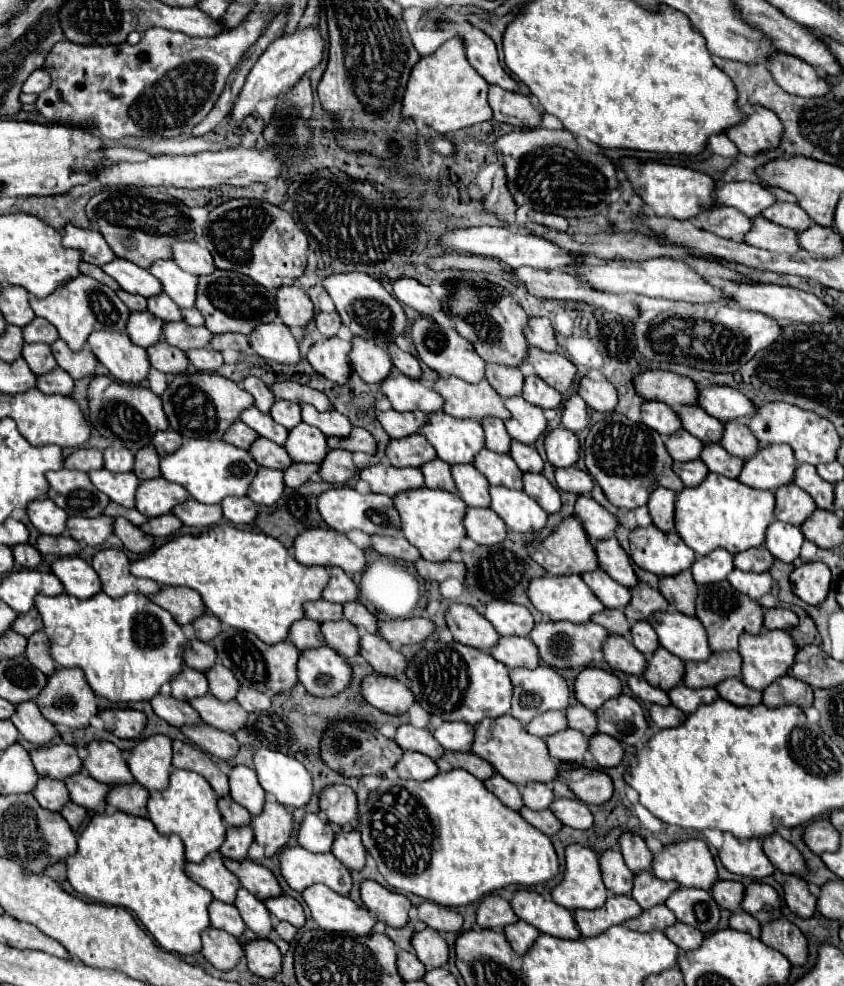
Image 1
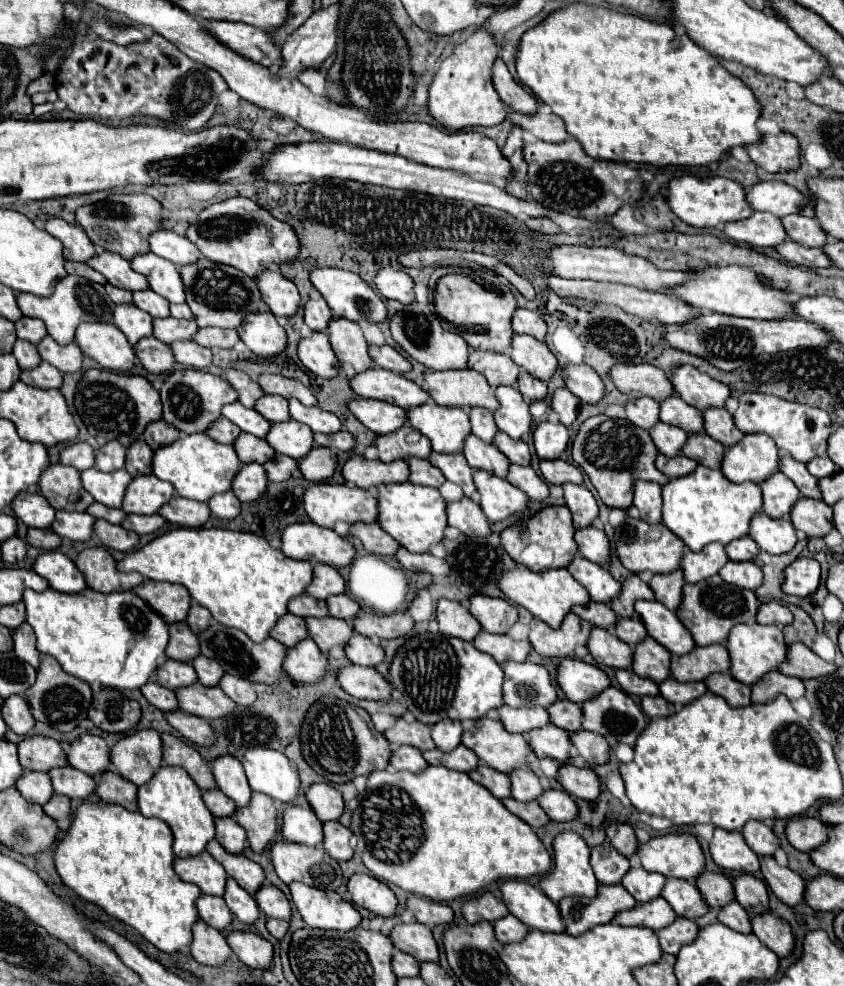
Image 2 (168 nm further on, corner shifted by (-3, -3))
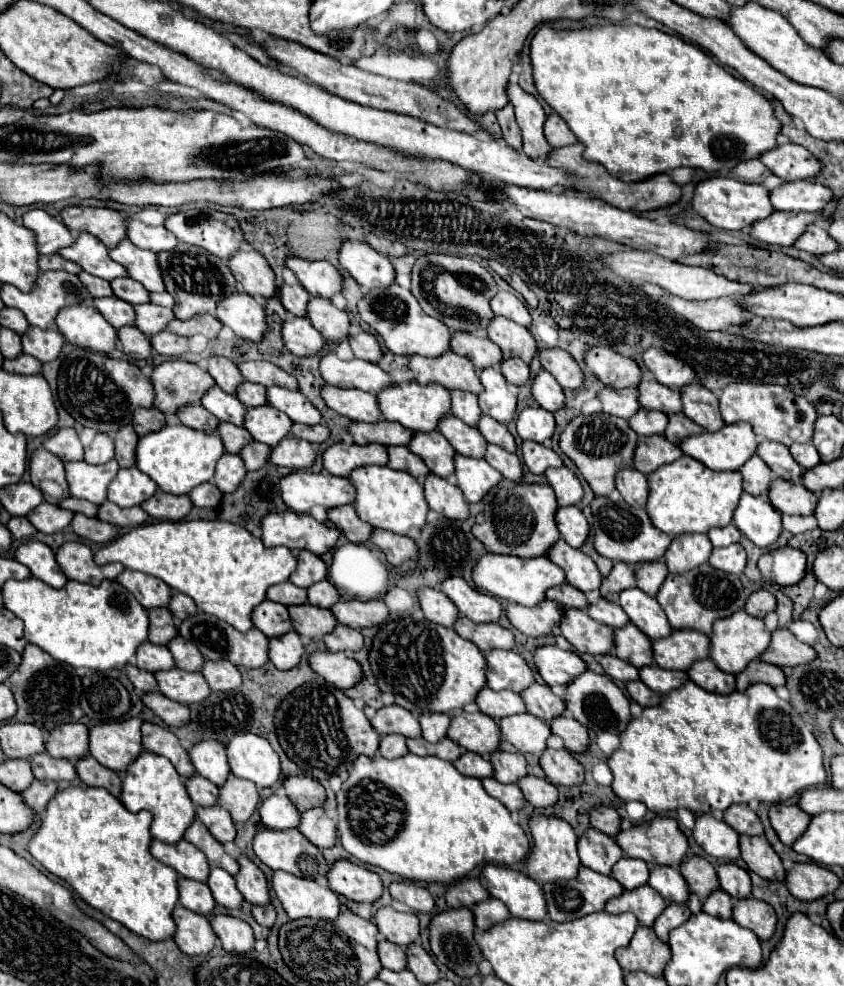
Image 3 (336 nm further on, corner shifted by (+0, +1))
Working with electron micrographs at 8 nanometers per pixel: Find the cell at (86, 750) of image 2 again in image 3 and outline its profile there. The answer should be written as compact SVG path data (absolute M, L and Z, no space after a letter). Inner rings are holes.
M67 723L51 731L47 741L47 753L51 757L77 761L89 755L89 729L83 723Z

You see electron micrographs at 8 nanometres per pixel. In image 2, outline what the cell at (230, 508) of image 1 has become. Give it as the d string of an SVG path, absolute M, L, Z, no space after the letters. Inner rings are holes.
M232 491L218 493L208 501L208 507L210 507L210 513L220 519L234 519L240 513L240 501Z

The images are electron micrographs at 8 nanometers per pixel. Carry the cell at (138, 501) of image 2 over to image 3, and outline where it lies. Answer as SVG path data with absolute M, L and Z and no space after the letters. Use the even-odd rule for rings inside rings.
M137 467L119 469L113 485L109 485L109 501L119 507L135 507L153 497L157 489L157 483Z

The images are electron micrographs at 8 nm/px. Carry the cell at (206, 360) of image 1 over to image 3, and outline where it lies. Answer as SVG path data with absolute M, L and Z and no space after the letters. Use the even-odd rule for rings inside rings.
M169 331L153 335L151 345L159 355L167 355L167 357L181 357L189 351L187 349L187 339L179 337L179 335L173 335Z

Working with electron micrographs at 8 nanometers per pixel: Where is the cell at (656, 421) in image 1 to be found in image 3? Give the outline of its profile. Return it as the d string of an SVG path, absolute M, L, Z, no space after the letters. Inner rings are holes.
M603 389L599 393L599 399L603 403L603 411L621 419L631 419L633 413L637 413L637 409L641 409L639 405L639 395L637 389Z

